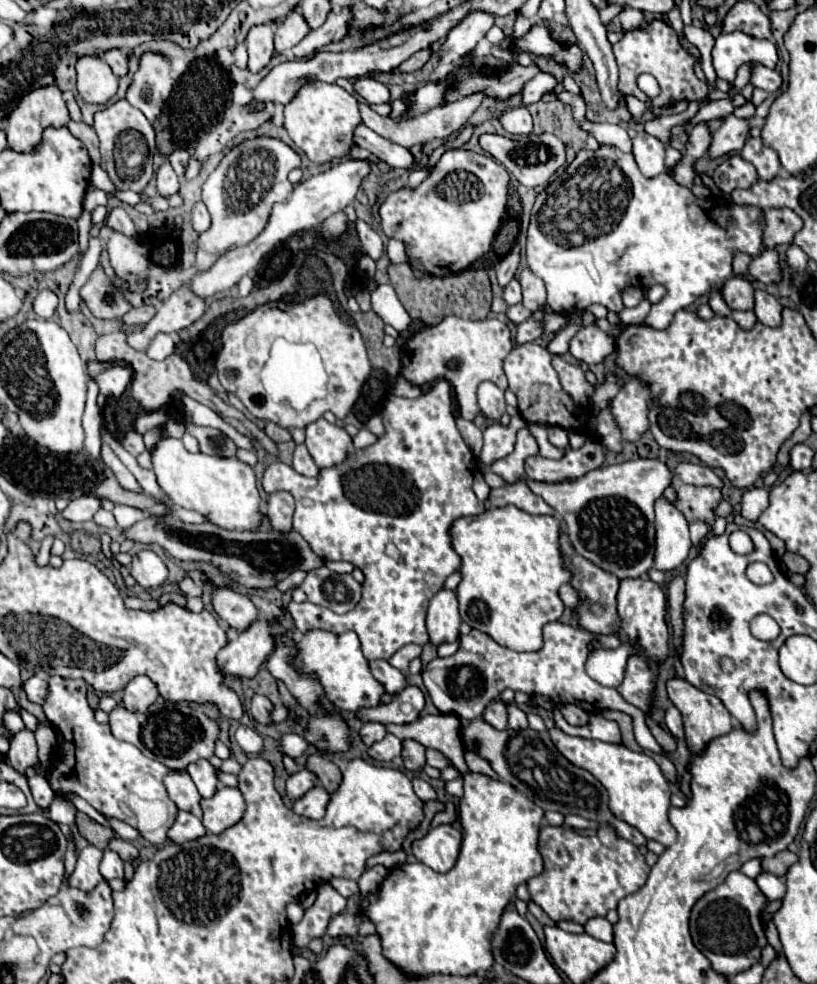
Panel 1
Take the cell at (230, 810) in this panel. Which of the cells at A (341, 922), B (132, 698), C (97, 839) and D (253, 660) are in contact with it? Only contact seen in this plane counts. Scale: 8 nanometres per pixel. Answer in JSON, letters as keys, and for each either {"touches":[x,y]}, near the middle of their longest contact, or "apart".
{"A":"apart","B":"apart","C":"apart","D":"apart"}

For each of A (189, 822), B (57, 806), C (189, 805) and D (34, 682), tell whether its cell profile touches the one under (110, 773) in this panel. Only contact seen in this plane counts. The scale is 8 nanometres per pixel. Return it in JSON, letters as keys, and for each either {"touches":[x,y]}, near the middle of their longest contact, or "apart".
{"A":{"touches":[171,826]},"B":{"touches":[63,796]},"C":{"touches":[167,791]},"D":{"touches":[48,690]}}

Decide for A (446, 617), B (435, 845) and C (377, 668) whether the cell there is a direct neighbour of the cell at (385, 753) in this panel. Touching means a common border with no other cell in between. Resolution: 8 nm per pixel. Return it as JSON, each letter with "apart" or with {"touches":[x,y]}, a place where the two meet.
{"A":"apart","B":"apart","C":"apart"}

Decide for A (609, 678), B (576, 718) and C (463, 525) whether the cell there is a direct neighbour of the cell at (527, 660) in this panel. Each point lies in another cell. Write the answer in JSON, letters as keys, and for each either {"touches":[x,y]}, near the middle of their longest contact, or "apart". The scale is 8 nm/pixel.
{"A":{"touches":[593,678]},"B":{"touches":[578,705]},"C":{"touches":[508,646]}}

